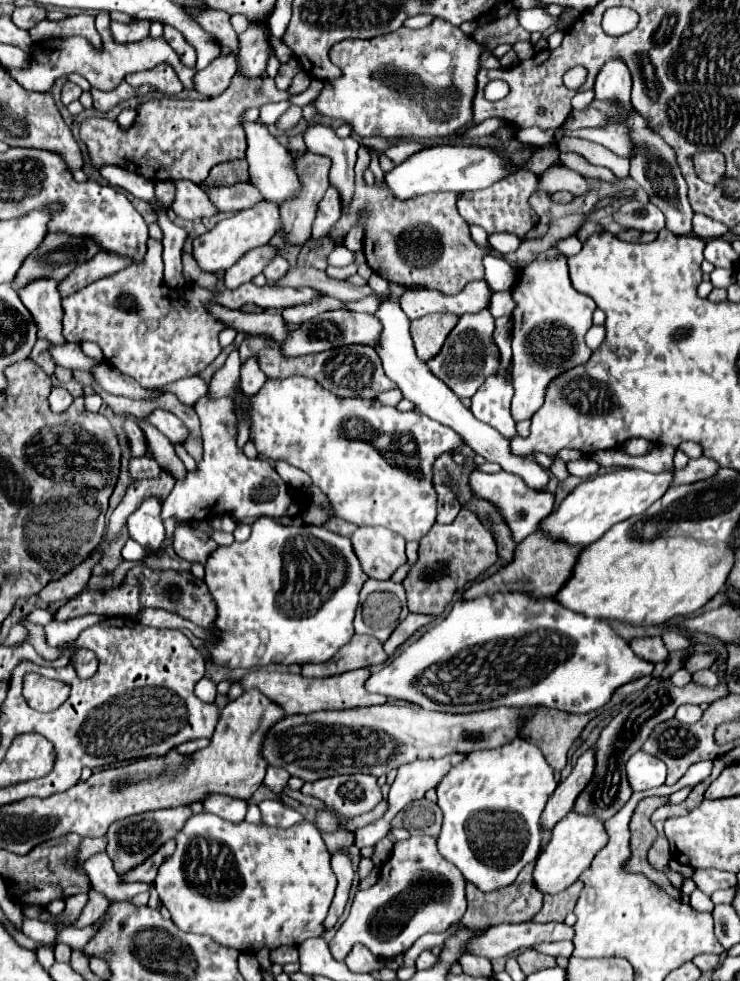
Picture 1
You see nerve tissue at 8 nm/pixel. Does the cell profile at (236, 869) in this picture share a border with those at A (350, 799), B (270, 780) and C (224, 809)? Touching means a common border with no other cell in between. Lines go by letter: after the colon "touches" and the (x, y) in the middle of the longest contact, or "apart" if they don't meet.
A: touches (316, 826)
B: apart
C: touches (222, 817)

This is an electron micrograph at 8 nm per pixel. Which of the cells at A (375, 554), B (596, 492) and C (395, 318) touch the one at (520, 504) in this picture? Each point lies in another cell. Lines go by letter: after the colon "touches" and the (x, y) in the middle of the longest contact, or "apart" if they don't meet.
A: apart
B: touches (543, 518)
C: touches (522, 480)

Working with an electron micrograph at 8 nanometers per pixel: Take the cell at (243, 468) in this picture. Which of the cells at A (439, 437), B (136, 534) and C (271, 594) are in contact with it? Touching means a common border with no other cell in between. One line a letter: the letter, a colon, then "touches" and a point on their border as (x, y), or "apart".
A: touches (233, 412)
B: touches (160, 511)
C: touches (263, 515)

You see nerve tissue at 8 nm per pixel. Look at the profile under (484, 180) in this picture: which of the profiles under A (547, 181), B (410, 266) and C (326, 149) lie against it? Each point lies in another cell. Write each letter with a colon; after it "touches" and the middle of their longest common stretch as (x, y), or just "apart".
A: apart
B: touches (418, 194)
C: apart

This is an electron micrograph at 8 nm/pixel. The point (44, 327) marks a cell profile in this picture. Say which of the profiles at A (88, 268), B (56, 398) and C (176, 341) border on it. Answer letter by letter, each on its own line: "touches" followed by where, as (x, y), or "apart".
A: touches (58, 290)
B: apart
C: touches (61, 321)

